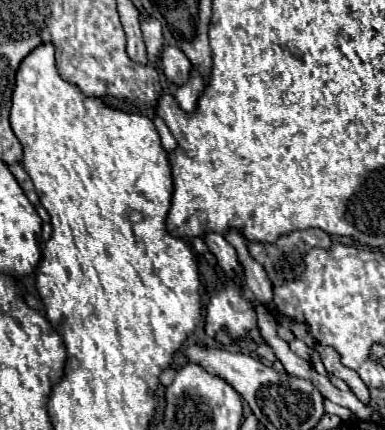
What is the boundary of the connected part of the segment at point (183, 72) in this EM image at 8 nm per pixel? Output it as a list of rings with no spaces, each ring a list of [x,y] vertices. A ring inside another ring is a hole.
[[[164,47],[160,61],[162,61],[162,71],[168,77],[168,81],[172,81],[178,87],[184,85],[184,81],[188,81],[192,63],[178,47]]]

